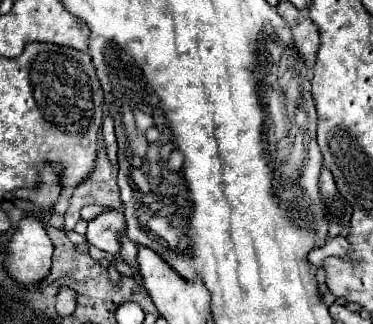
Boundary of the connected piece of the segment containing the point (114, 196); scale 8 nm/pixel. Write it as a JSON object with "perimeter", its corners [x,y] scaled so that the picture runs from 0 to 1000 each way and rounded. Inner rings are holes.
{"perimeter":[[[268,435],[263,441],[263,478],[257,478],[257,509],[252,528],[198,583],[198,602],[188,614],[188,639],[177,651],[177,710],[198,707],[214,679],[214,645],[225,633],[263,627],[273,639],[300,639],[322,645],[322,590],[311,571],[311,522],[300,522],[290,485],[284,485],[284,454]]]}

